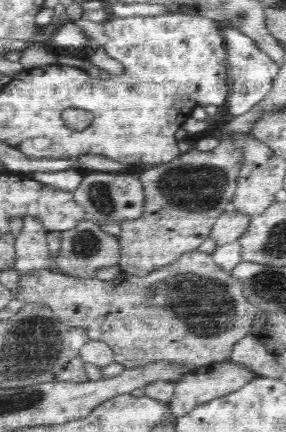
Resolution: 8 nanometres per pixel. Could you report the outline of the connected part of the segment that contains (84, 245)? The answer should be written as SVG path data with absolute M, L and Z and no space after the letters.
M84 219L77 227L63 231L61 239L61 250L58 256L53 258L60 273L72 278L96 278L98 270L115 266L120 262L119 238L104 234L94 221Z

